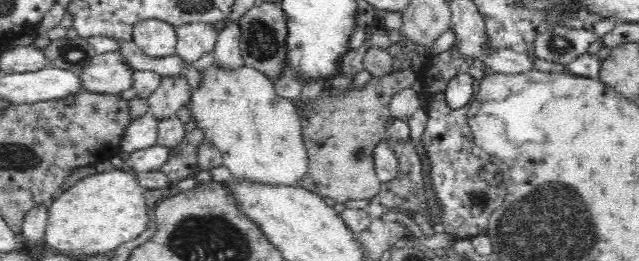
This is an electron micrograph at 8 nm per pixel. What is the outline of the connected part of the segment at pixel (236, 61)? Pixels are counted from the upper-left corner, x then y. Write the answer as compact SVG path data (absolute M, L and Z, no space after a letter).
M238 21L223 28L219 32L217 43L214 47L214 64L229 71L235 71L235 69L243 67L245 62L241 55L240 39L241 31Z

